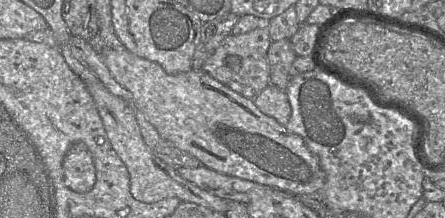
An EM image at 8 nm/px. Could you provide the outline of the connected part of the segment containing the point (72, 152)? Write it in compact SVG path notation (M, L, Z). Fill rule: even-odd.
M84 143L73 144L63 159L64 183L71 190L85 193L96 182L93 157Z

